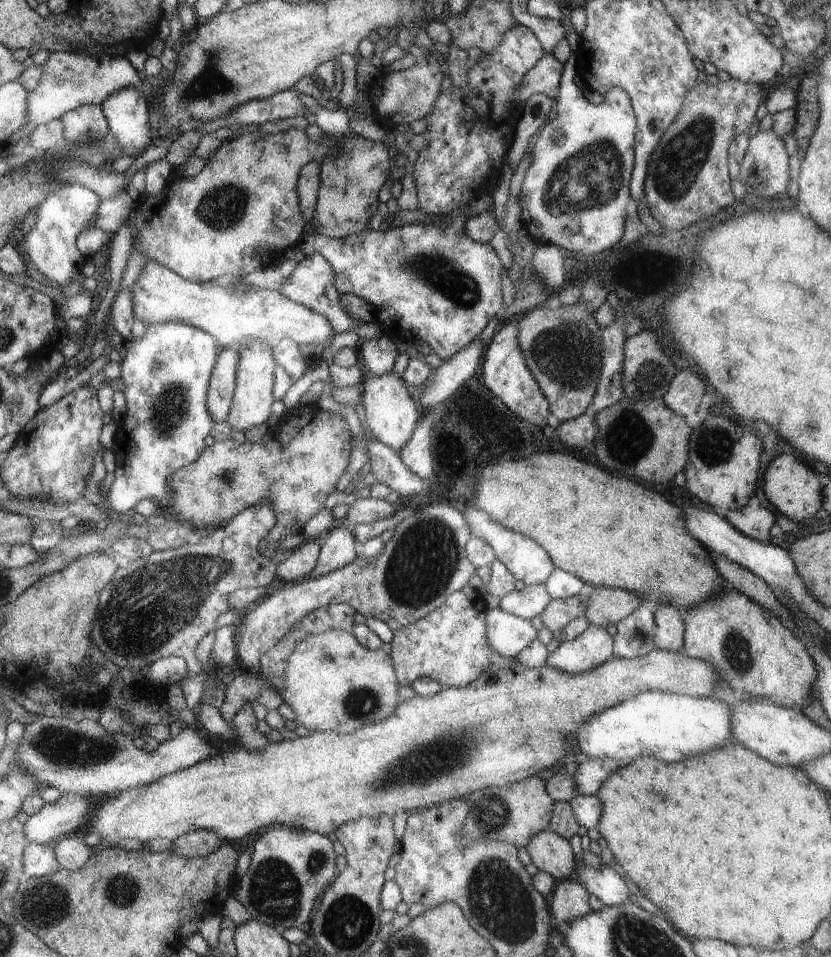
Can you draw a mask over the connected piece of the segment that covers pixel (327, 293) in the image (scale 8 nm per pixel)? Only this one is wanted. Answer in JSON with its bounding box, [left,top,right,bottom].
[277,253,382,340]

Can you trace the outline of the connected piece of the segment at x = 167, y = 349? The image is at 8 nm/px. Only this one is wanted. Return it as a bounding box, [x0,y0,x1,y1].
[102,321,219,512]

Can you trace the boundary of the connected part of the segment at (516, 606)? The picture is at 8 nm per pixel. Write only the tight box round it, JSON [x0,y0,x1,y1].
[498,583,551,620]

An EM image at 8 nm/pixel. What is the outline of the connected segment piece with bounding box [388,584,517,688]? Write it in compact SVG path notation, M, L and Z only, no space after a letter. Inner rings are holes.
M463 585L452 592L441 606L434 608L415 622L392 631L389 656L400 686L416 678L427 677L444 687L460 687L473 682L490 667L506 669L515 658L493 652L487 644L484 618L486 605L479 590Z

